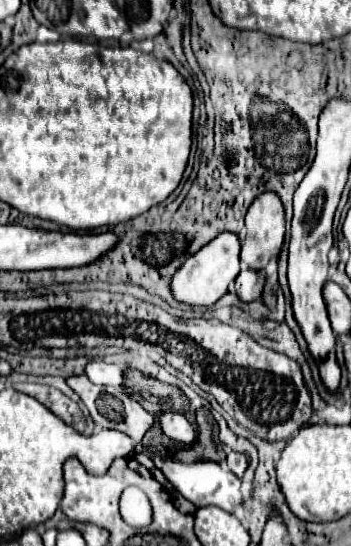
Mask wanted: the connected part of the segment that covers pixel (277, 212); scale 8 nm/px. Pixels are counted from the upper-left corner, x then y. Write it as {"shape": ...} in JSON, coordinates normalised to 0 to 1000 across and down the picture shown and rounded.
{"shape":[[[741,353],[701,390],[701,438],[689,482],[746,496],[775,467],[798,463],[809,441],[809,379],[786,353]]]}

